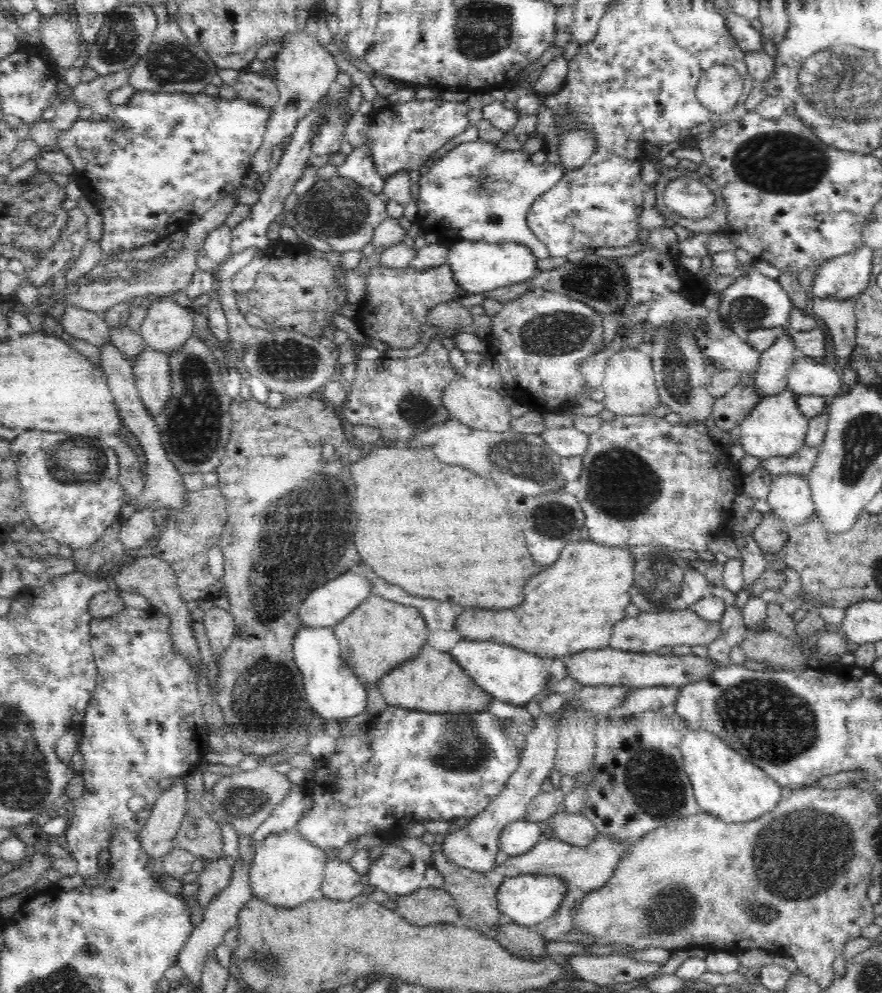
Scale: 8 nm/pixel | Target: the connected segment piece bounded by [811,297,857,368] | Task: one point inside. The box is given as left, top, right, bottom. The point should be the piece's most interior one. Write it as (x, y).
(838, 316)

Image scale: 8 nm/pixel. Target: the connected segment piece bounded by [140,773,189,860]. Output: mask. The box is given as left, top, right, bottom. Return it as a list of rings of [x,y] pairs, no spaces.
[[[189,773],[173,778],[173,784],[166,789],[156,800],[152,807],[152,814],[147,824],[140,831],[140,843],[148,857],[159,860],[166,856],[173,848],[172,841],[180,829],[182,820],[186,815],[186,778]]]

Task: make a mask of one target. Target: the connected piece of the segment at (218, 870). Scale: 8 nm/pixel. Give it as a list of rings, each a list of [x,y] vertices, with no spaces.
[[[228,858],[207,862],[203,871],[199,873],[198,893],[194,896],[200,906],[206,908],[214,896],[218,896],[230,882],[233,861]]]

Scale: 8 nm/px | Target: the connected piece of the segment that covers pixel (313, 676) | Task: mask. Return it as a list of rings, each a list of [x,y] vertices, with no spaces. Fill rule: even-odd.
[[[301,627],[293,640],[293,659],[303,679],[306,701],[318,716],[328,720],[355,717],[366,710],[366,684],[360,681],[341,656],[333,627]]]

